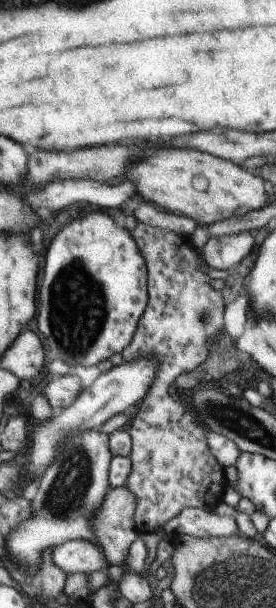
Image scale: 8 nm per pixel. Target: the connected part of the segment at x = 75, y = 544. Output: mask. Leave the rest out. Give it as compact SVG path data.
M79 540L53 547L51 561L65 575L101 571L109 566L101 546Z

